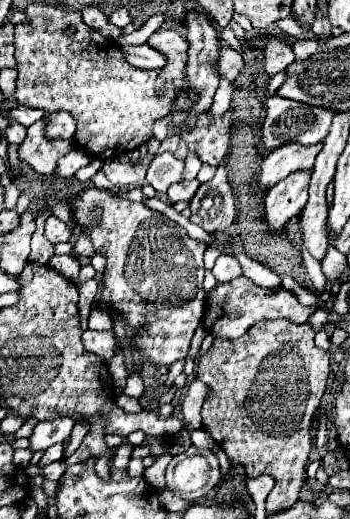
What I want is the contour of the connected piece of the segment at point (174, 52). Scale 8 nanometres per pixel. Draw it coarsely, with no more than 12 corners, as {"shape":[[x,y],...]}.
{"shape":[[160,29],[148,45],[168,57],[160,75],[184,87],[188,41],[178,31]]}

